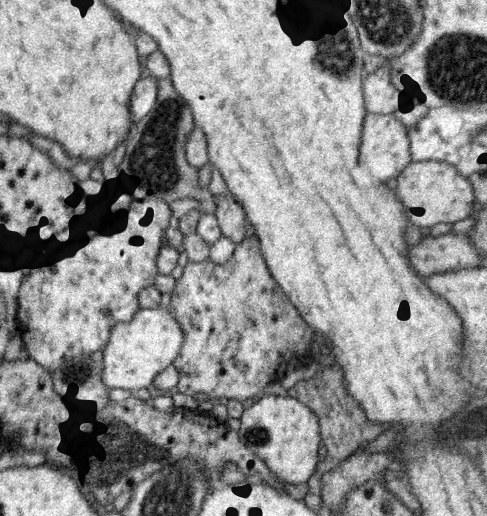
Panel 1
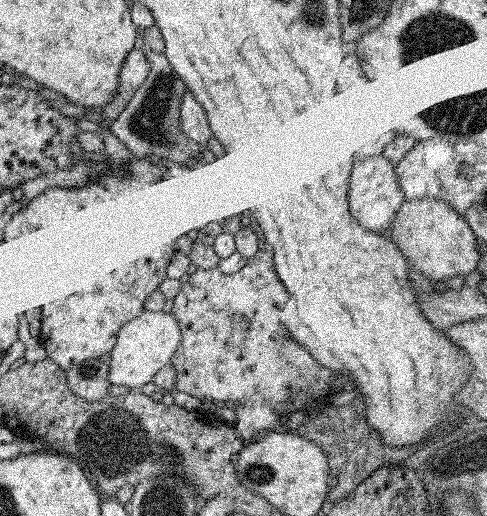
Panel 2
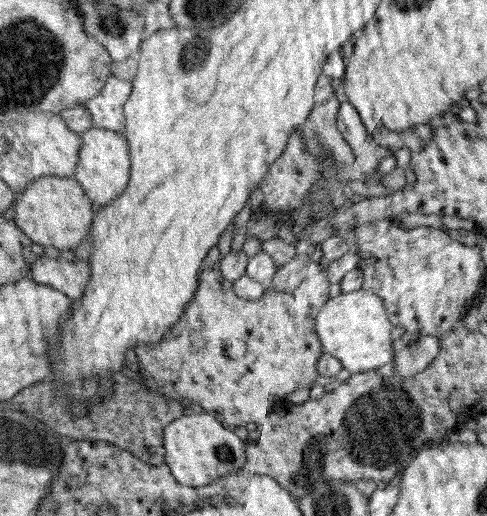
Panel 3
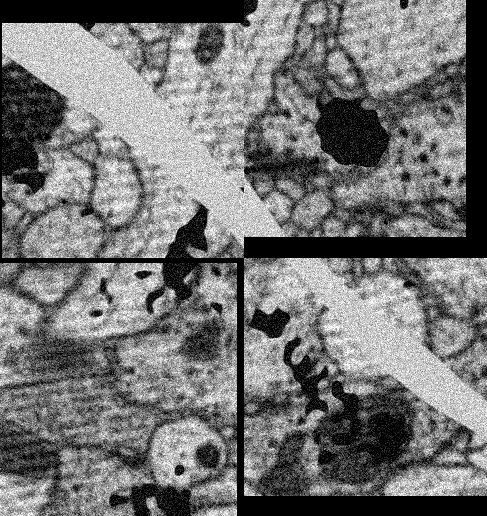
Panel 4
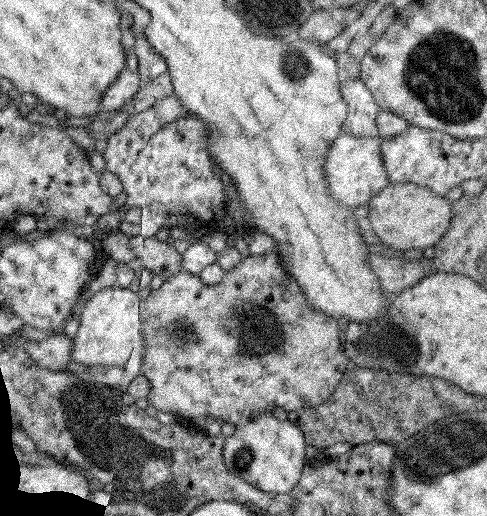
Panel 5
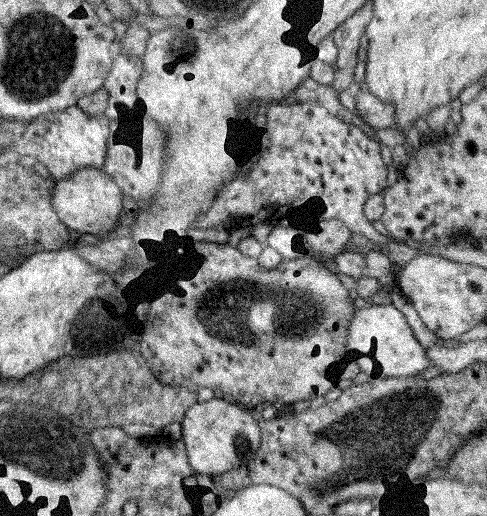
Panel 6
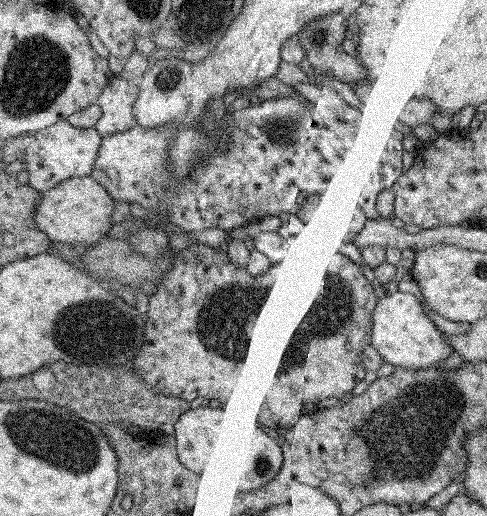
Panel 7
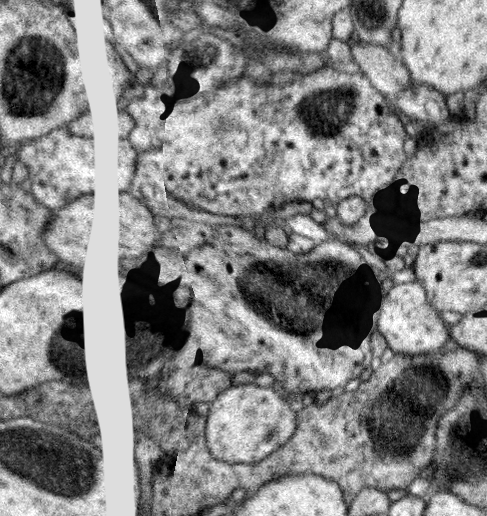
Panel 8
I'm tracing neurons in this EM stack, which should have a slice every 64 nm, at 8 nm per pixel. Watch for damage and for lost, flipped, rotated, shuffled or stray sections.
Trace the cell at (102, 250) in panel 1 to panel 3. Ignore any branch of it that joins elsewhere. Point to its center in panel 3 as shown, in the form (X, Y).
(433, 284)

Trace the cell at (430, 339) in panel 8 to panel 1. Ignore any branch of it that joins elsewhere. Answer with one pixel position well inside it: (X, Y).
(138, 351)

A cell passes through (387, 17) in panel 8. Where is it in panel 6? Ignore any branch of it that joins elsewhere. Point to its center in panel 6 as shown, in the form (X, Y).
(348, 36)

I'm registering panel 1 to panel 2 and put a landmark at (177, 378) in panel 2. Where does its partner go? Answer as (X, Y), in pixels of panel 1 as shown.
(173, 379)

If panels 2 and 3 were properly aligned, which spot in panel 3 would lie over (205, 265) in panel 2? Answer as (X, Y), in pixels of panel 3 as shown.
(276, 288)

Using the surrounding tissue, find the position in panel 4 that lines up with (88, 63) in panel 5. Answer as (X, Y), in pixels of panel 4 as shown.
(382, 38)

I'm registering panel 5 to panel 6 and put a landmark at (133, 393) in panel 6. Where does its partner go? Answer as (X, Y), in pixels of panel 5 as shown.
(351, 412)

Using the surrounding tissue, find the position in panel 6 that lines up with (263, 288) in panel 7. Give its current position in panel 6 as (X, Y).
(276, 281)

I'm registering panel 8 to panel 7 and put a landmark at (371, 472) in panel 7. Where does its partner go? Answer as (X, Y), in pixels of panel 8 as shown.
(364, 458)

